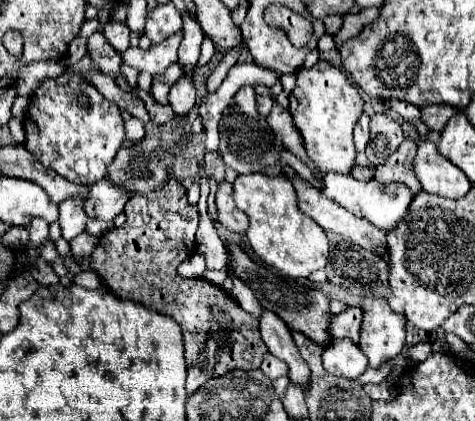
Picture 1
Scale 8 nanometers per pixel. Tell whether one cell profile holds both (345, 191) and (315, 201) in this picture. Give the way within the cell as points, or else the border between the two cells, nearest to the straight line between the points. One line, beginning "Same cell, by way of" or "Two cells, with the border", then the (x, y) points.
Two cells, with the border (319, 186), (330, 200), (334, 200), (334, 202), (337, 202), (342, 208), (354, 214), (354, 216), (367, 218), (374, 226), (387, 231)

